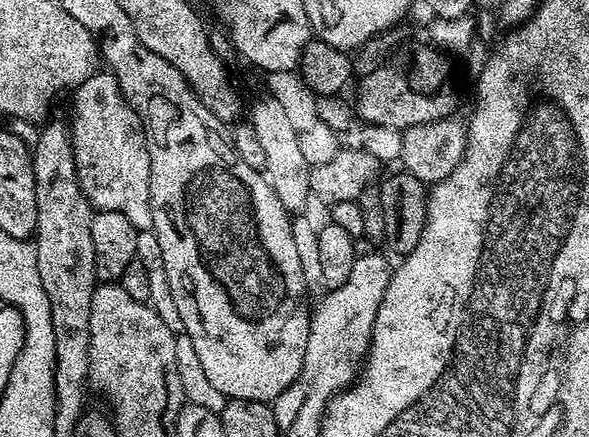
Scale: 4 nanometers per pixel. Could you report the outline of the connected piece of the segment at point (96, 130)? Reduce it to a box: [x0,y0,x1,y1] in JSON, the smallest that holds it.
[70,70,152,230]

